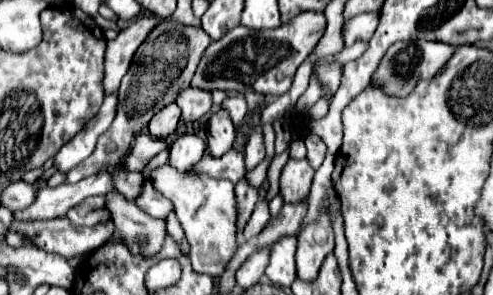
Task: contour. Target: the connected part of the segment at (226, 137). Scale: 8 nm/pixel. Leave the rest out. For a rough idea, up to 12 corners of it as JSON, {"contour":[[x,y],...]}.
{"contour":[[227,109],[207,123],[207,145],[221,157],[235,143],[235,127]]}

